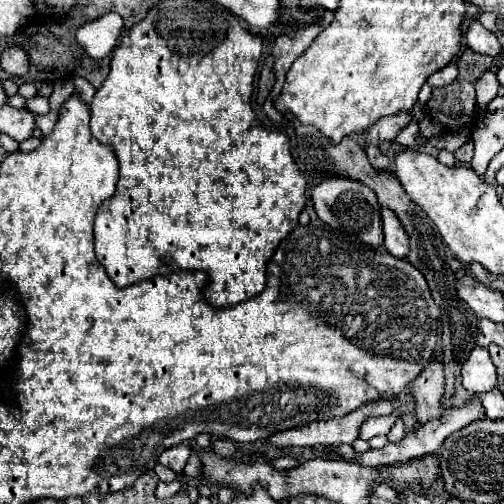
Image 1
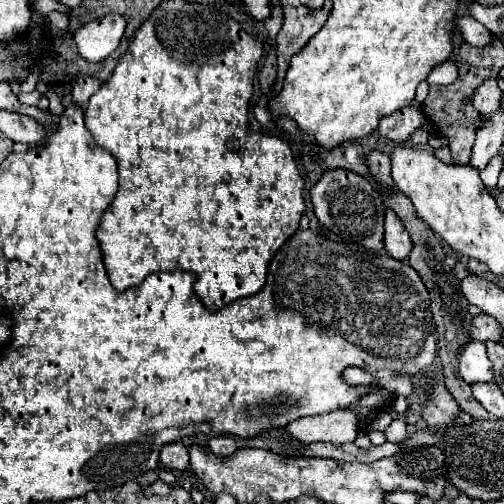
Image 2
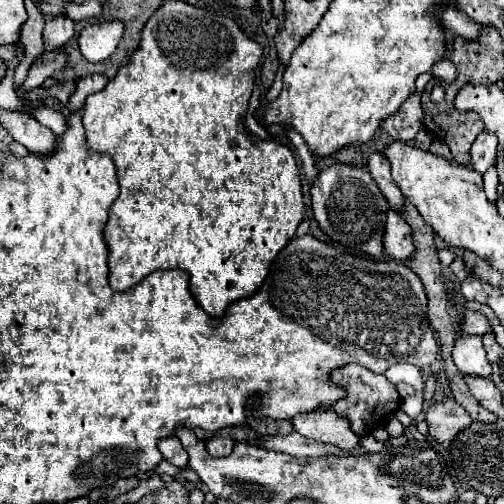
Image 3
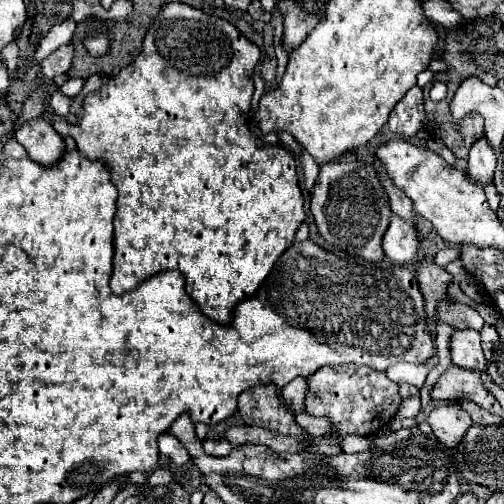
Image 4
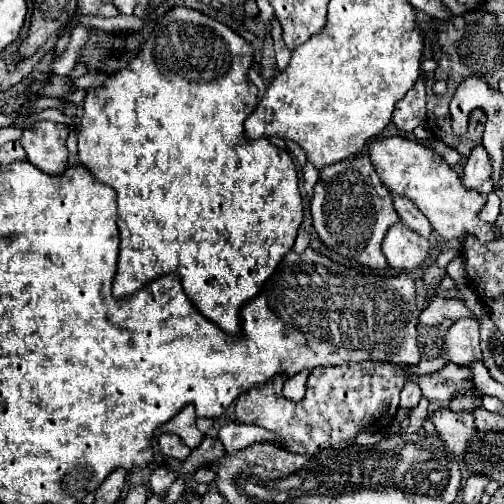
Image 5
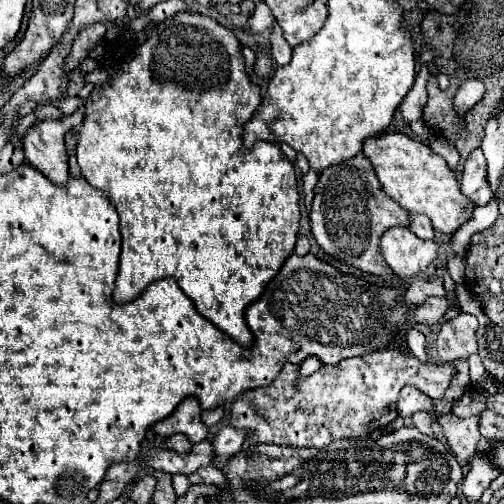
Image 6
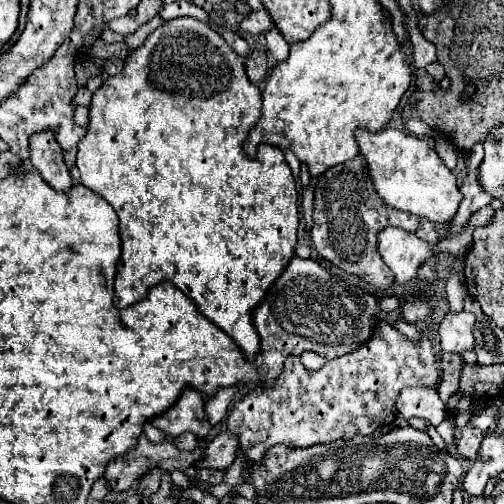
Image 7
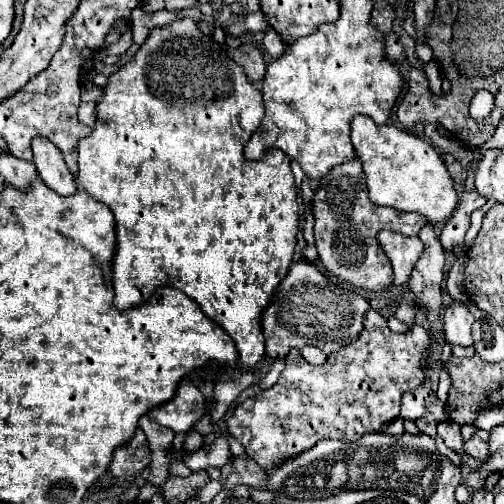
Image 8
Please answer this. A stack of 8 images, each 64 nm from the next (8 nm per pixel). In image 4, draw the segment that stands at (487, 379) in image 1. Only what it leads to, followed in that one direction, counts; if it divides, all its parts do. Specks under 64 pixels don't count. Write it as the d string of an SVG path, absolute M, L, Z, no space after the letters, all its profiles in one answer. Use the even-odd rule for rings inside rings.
M456 330L450 340L454 366L466 370L484 370L486 360L480 348L480 334L472 330Z

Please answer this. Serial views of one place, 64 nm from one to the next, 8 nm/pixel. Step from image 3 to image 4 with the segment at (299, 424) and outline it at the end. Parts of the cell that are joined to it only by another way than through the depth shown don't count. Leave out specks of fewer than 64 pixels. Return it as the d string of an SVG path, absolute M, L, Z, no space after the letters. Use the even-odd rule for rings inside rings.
M304 410L296 412L296 422L312 438L324 438L324 436L330 436L330 434L338 432L336 426L332 424L332 420L328 420L326 416L310 416ZM346 434L336 440L340 440L338 444L340 444L342 452L346 452L346 454L356 454L356 452L364 452L364 450L372 448L372 438L362 438L356 434Z

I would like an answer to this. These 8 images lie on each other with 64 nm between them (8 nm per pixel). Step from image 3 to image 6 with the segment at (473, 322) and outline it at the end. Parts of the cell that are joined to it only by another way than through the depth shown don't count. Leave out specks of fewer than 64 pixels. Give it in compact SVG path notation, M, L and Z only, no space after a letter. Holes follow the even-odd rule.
M446 296L446 298L428 298L422 306L414 308L414 320L418 324L436 324L442 320L442 316L450 310L450 308L460 308L454 296Z

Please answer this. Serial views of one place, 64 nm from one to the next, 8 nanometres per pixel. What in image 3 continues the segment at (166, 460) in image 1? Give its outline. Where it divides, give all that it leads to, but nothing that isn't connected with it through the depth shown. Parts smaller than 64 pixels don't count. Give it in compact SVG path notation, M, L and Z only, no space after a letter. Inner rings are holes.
M170 436L170 438L164 438L160 444L158 444L160 452L162 452L162 458L168 460L170 464L178 466L178 468L184 468L188 464L188 452L182 448L180 440L176 436Z

